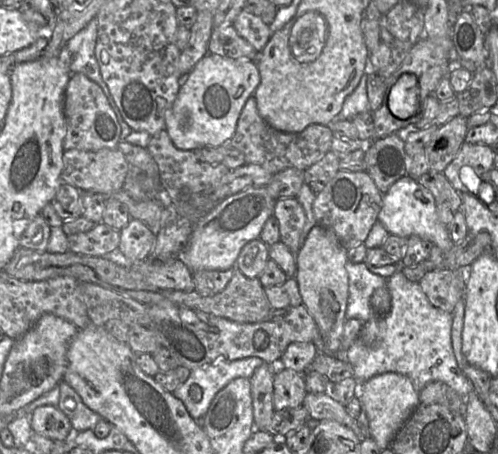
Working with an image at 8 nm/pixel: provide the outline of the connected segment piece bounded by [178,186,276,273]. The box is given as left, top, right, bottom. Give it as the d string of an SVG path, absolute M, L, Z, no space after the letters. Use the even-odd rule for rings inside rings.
M261 186L261 187L251 187L248 189L245 189L237 194L234 194L219 204L217 204L212 210L210 210L206 215L204 215L201 219L199 219L195 224L194 224L194 229L191 234L191 237L189 239L188 245L185 247L185 249L178 255L178 259L182 260L187 267L192 271L192 273L198 271L198 270L228 270L236 265L237 258L239 256L239 253L241 249L250 241L259 239L260 234L262 232L263 226L267 219L274 214L274 207L276 204L276 200L273 199L266 186Z

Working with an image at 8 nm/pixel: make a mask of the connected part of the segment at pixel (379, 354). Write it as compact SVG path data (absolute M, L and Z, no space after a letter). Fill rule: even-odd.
M402 270L388 278L386 285L391 295L391 310L379 319L379 346L369 347L356 338L346 351L354 378L363 383L373 376L396 372L410 378L417 392L432 381L441 381L466 398L474 388L454 356L451 343L452 313L434 307L419 283L408 280Z

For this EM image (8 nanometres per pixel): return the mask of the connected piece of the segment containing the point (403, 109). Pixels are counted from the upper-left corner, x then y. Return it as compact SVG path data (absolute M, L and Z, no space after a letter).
M405 73L389 90L389 109L398 119L411 118L419 107L418 78L412 73Z

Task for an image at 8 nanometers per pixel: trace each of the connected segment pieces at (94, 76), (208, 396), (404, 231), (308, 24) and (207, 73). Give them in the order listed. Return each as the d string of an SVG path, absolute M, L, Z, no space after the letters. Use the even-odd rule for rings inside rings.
M96 16L67 42L66 47L71 53L70 71L72 74L82 73L100 86L118 119L121 127L120 139L121 141L124 141L124 139L132 132L132 129L121 115L114 98L101 76L100 67L95 56L97 31L98 26Z
M259 357L214 361L191 370L187 381L172 394L183 402L191 417L201 424L211 402L220 390L236 378L250 379L254 371L263 363L265 362ZM196 385L202 390L202 397L198 401L190 396L192 387Z
M408 175L403 176L392 184L389 190L383 194L378 221L390 235L397 235L404 238L418 236L431 241L443 253L449 251L454 246L448 229L439 219L434 196L429 190L419 184L417 180Z
M308 12L297 19L289 38L289 46L299 62L311 63L321 55L326 45L325 21L316 12Z
M207 54L191 70L180 86L172 107L165 113L165 131L181 150L197 151L230 143L247 100L260 85L257 63Z

